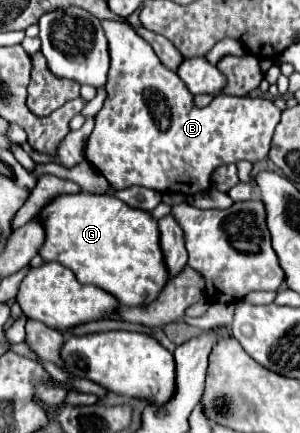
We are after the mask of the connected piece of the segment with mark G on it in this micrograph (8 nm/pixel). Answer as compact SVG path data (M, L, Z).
M61 194L55 196L47 206L37 214L39 222L45 228L45 242L39 248L43 262L59 262L69 268L77 280L83 284L95 284L109 294L113 294L123 306L143 306L157 298L161 288L167 282L167 270L163 268L163 258L159 252L159 230L157 222L149 212L129 208L113 194Z

